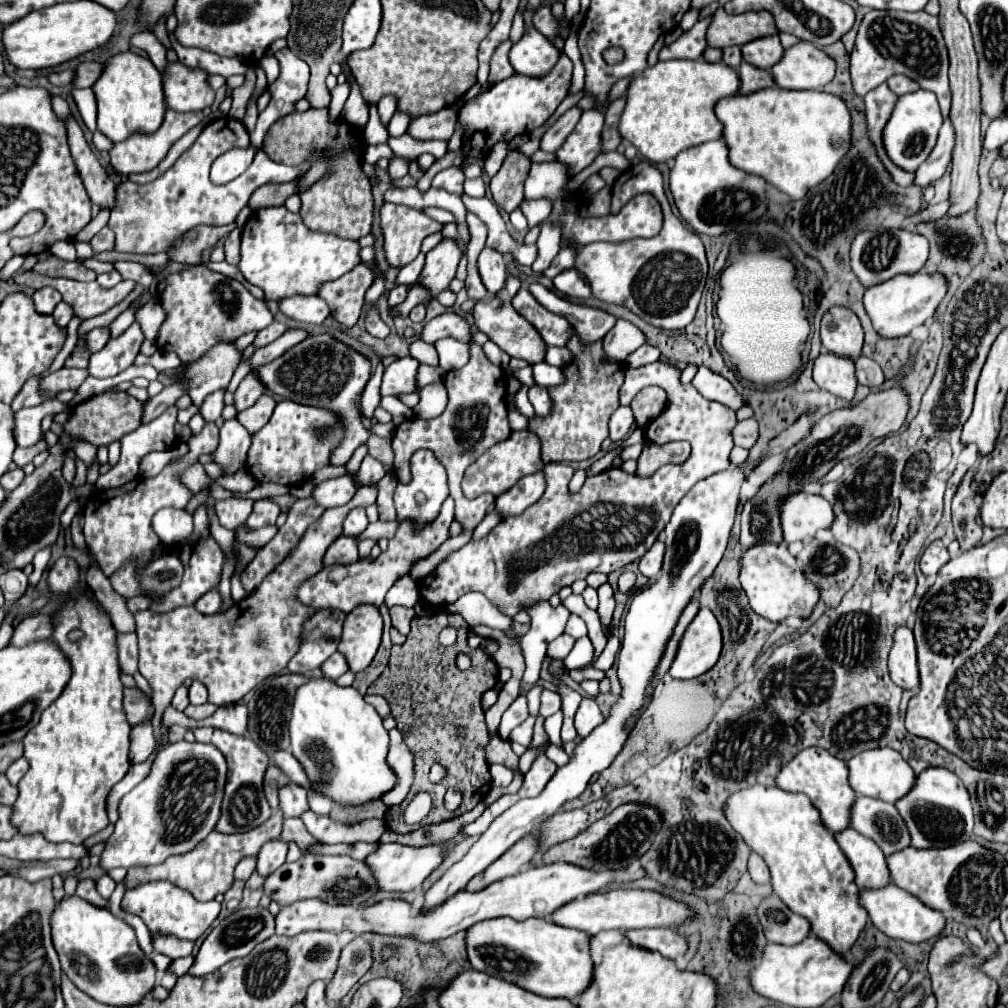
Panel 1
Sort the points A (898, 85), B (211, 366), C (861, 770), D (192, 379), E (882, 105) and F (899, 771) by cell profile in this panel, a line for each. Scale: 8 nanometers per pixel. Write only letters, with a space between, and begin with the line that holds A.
A
B D
C F
E

